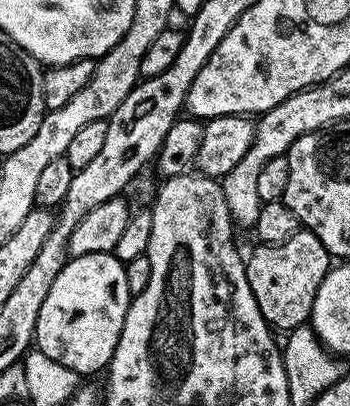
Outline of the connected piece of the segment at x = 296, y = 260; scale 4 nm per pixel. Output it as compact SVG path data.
M300 228L284 242L272 246L259 244L256 247L245 258L253 300L257 300L257 308L261 308L261 316L268 326L276 331L293 331L310 319L317 288L321 288L321 280L325 280L331 269L333 256L327 251L325 244L317 240L315 233L306 228Z

